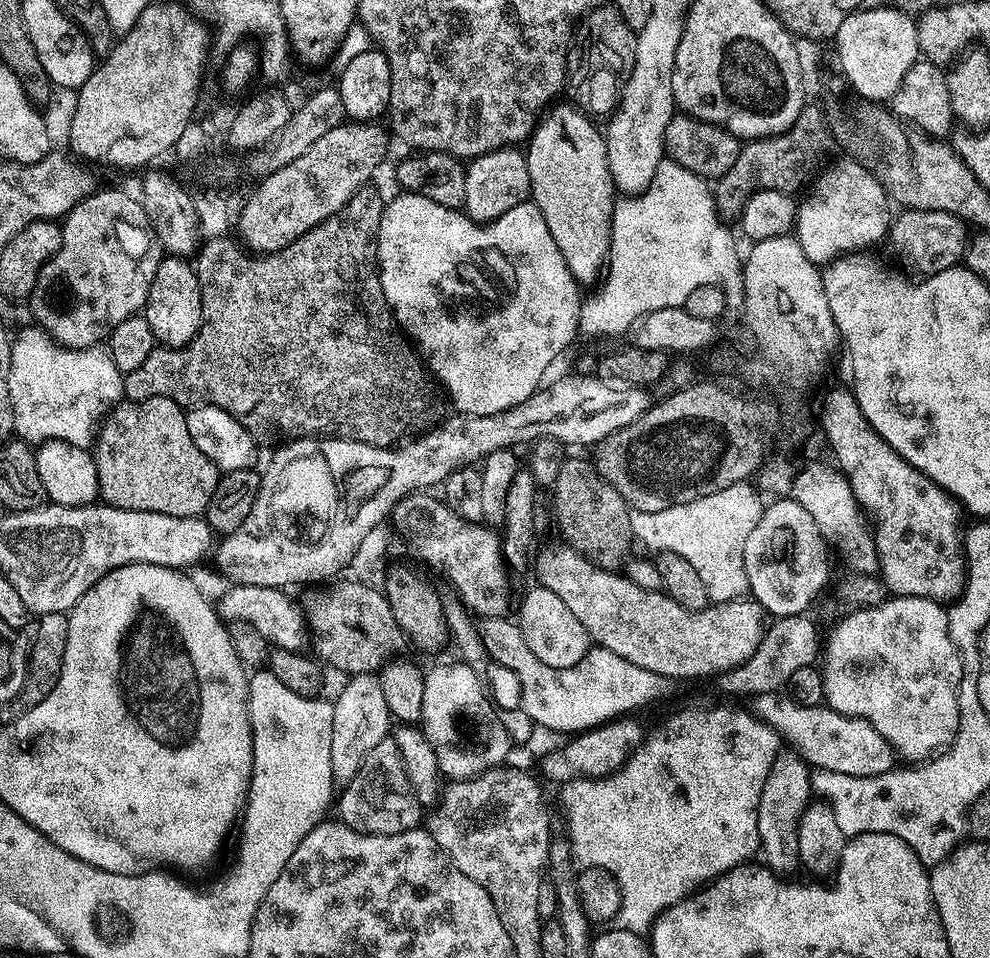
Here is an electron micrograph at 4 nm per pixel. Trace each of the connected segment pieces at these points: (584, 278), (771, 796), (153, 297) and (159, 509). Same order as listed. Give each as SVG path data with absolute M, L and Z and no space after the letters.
M568 102L561 108L555 108L553 107L536 125L526 144L528 173L532 187L530 200L538 206L538 210L542 210L542 218L546 218L550 235L554 237L558 250L562 250L562 258L566 258L566 266L570 266L570 274L576 279L577 284L595 285L601 279L608 263L612 237L612 209L616 207L618 199L608 165L608 142L605 133L601 129L599 132L592 125L595 123L579 108Z
M795 754L779 755L772 764L772 772L766 778L764 789L760 795L760 801L756 807L756 834L760 838L759 855L769 870L775 872L781 878L788 878L792 871L800 868L800 855L798 854L798 826L805 810L808 809L813 799L812 778L809 765L805 764Z
M171 254L165 255L161 259L158 274L154 274L154 282L150 282L150 290L142 314L146 318L146 322L150 322L150 330L154 330L154 338L163 347L185 348L194 339L202 322L202 294L198 286L196 269L187 259Z
M151 396L145 400L117 403L103 420L104 425L99 425L94 440L99 499L103 503L115 508L171 516L203 517L207 513L208 503L210 498L214 498L214 490L222 473L214 462L210 462L210 458L206 458L206 454L202 454L202 450L198 450L198 446L194 446L190 430L186 430L186 412L181 405L175 404L170 398Z

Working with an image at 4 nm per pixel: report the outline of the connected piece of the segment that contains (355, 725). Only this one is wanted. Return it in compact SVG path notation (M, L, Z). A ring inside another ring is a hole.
M367 672L345 679L344 689L331 701L334 710L334 730L330 734L330 766L332 783L336 786L349 784L358 774L358 766L378 742L389 739L390 713L386 706L386 697L382 694L379 675Z

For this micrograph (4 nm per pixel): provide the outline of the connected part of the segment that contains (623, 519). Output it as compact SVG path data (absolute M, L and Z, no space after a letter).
M565 459L560 467L556 483L550 492L556 502L556 522L564 534L567 547L581 552L592 564L609 570L620 570L629 559L634 537L632 535L632 512L628 503L603 480L596 472L596 465L591 459Z

